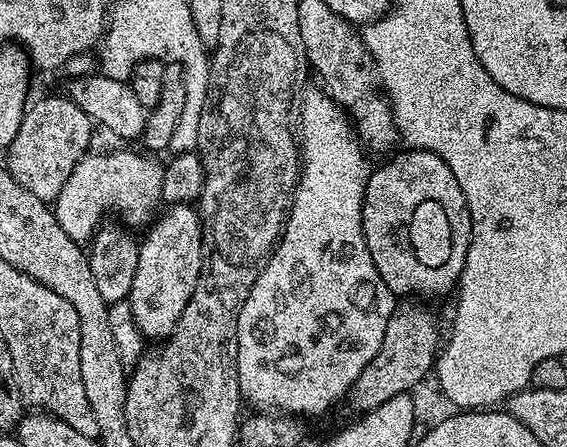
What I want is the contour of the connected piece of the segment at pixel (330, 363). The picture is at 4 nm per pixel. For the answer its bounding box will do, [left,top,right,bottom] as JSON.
[237,90,397,418]

